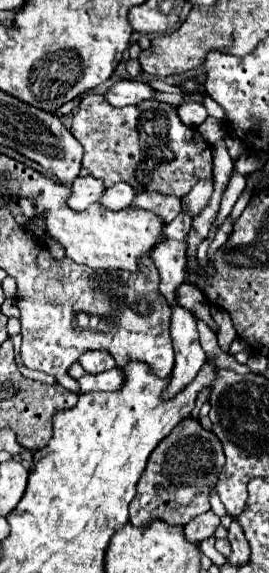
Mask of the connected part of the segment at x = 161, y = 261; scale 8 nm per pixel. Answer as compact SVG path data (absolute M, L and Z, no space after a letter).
M161 241L151 251L151 259L159 269L159 291L167 297L169 305L175 305L175 289L185 281L185 241Z

